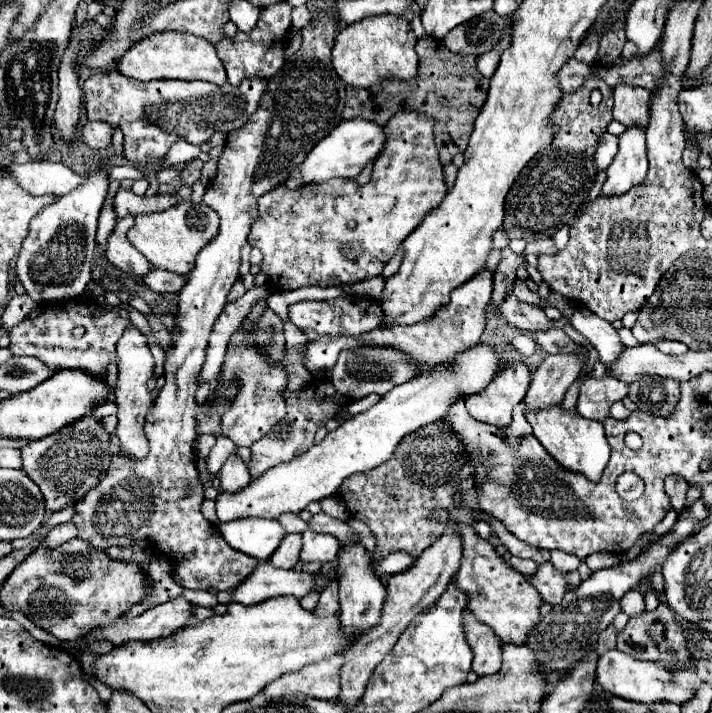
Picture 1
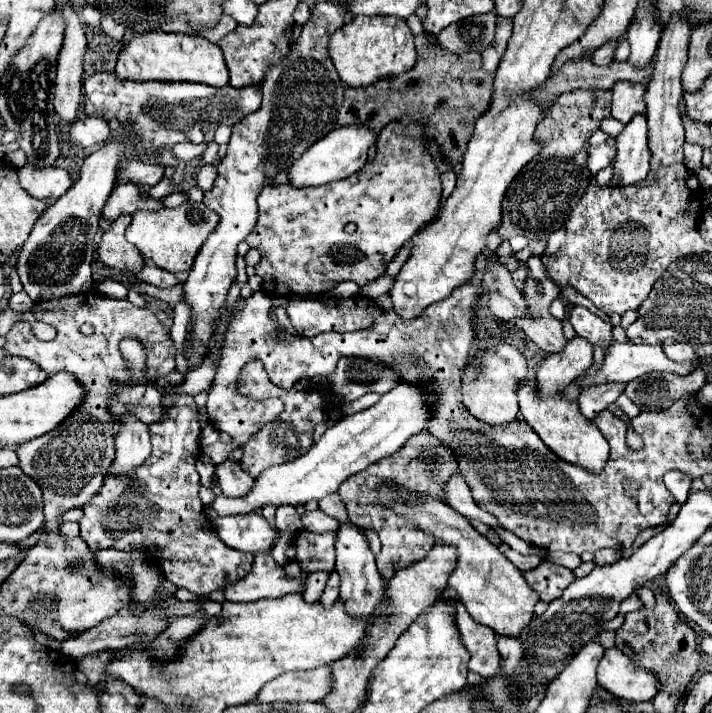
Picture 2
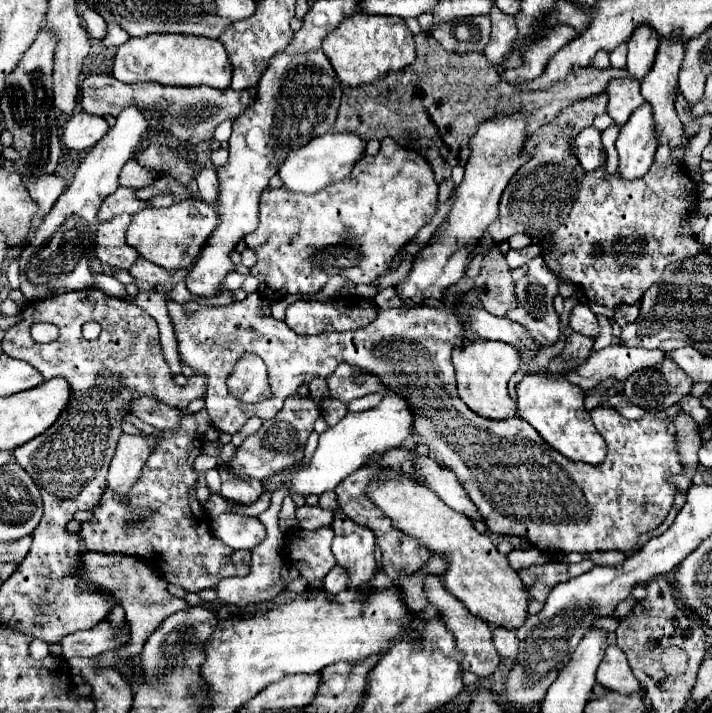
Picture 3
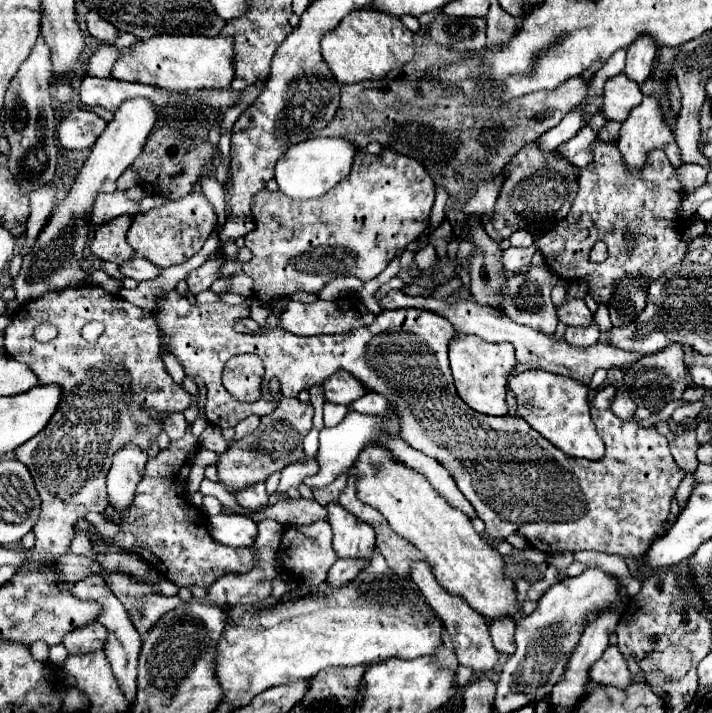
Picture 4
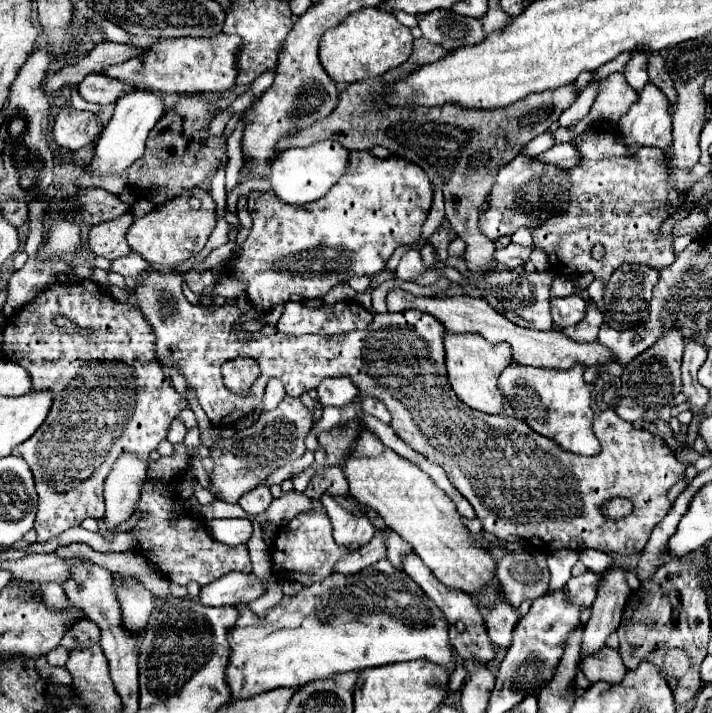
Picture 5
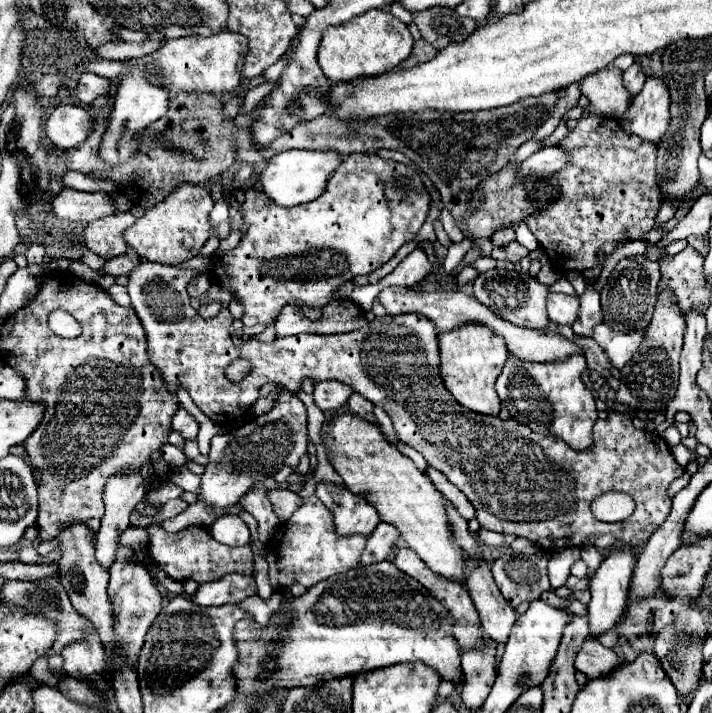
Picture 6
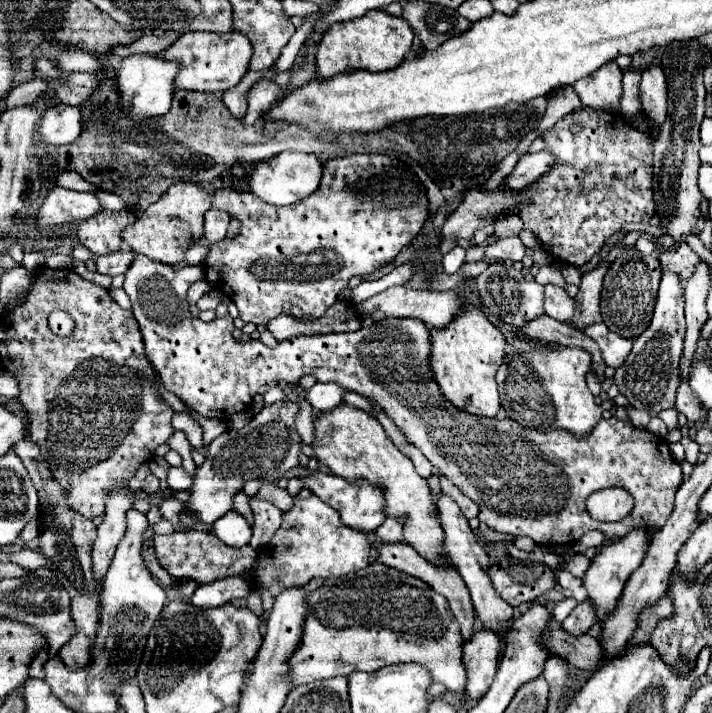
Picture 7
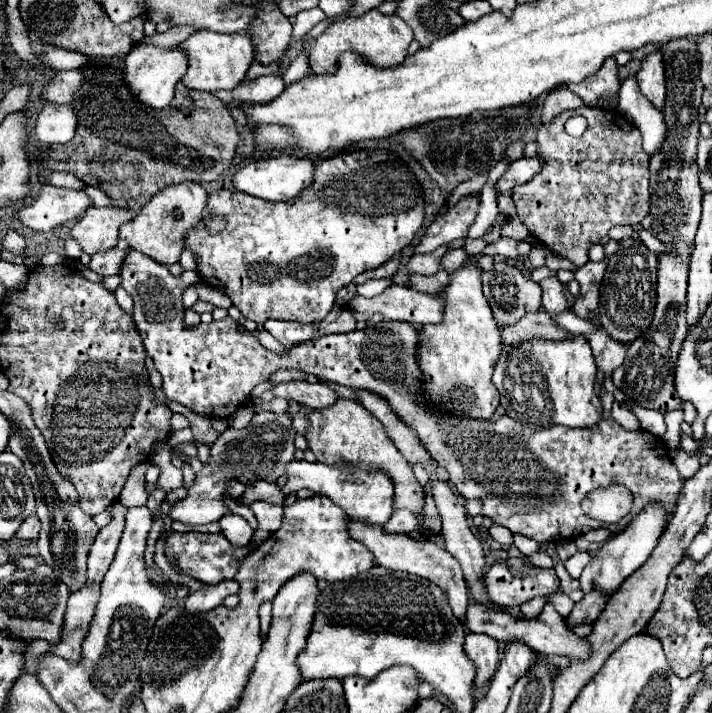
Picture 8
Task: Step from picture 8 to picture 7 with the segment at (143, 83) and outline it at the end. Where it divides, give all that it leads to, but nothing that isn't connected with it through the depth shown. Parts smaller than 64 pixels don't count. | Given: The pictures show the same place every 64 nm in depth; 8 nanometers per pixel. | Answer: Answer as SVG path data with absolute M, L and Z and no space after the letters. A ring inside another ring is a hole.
M134 54L122 60L118 70L118 90L120 90L120 110L122 114L130 114L132 120L148 120L156 116L164 116L172 104L172 80L180 70L178 64L158 60L154 54Z

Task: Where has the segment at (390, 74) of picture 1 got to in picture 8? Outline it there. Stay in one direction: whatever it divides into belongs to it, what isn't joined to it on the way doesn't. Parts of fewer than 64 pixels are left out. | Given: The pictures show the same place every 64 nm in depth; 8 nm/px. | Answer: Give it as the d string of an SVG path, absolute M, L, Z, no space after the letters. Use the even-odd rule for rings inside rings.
M368 10L364 16L358 16L358 18L342 16L342 18L336 18L314 42L308 44L310 68L314 74L332 74L338 70L340 54L346 50L362 56L368 64L376 68L398 66L404 62L412 38L414 38L412 28L396 14L386 16L386 14L380 14L378 10Z

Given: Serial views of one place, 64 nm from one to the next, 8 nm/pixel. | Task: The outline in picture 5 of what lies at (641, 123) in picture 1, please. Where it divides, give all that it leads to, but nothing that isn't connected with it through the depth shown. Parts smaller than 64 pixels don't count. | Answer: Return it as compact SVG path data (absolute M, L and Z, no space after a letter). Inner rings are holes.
M620 72L610 74L606 80L600 82L600 92L598 92L588 116L574 130L558 128L554 132L556 144L571 141L574 136L582 134L588 126L592 126L596 120L618 122L636 100L638 100L638 92L626 82L624 74L620 74Z

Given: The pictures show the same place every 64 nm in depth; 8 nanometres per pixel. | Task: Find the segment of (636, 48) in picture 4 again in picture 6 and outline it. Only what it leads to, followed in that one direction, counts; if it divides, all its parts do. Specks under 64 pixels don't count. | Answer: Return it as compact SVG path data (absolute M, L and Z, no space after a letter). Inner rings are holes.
M634 62L634 64L624 72L624 86L626 86L628 92L632 92L632 96L634 96L634 90L642 90L644 82L646 82L644 70L640 68L638 62Z

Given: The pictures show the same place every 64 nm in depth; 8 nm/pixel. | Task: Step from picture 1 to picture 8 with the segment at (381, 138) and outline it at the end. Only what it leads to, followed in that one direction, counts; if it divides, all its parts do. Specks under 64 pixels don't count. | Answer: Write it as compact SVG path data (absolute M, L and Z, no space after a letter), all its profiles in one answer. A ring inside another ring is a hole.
M288 154L272 156L272 158L260 158L244 164L234 174L234 188L240 192L246 192L250 196L270 200L270 202L288 202L294 200L304 188L312 186L314 182L314 160L312 158L296 158Z

